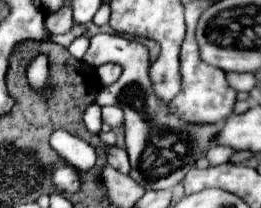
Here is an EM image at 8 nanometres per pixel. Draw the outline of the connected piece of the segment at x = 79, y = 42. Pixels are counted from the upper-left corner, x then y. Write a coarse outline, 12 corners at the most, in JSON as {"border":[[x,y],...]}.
{"border":[[88,36],[76,38],[68,52],[82,60],[88,50]]}

